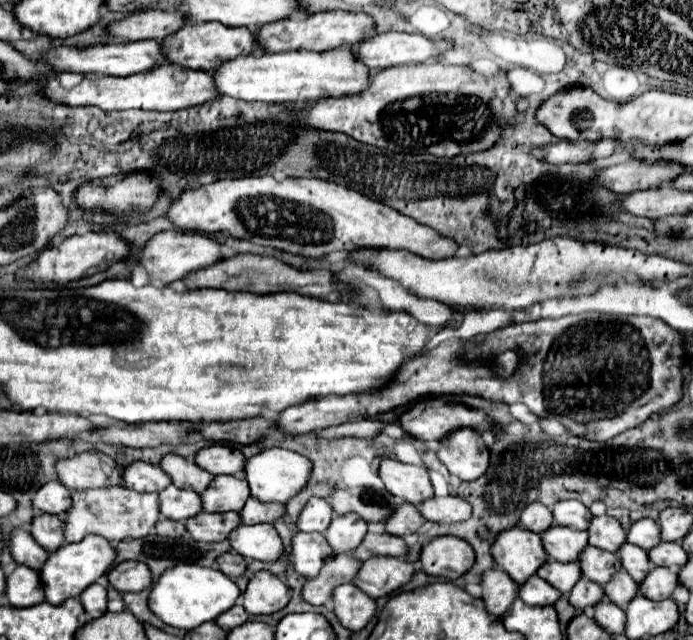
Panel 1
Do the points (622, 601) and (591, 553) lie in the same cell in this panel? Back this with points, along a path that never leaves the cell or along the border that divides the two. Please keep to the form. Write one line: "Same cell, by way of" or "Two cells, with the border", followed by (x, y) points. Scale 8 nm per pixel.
Two cells, with the border (603, 586), (607, 585), (607, 582), (611, 581), (611, 578), (617, 573), (617, 570), (620, 570), (622, 568)

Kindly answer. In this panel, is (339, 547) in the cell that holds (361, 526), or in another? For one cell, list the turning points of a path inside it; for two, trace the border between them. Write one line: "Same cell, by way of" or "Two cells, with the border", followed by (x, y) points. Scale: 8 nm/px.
Same cell, by way of (353, 540)

